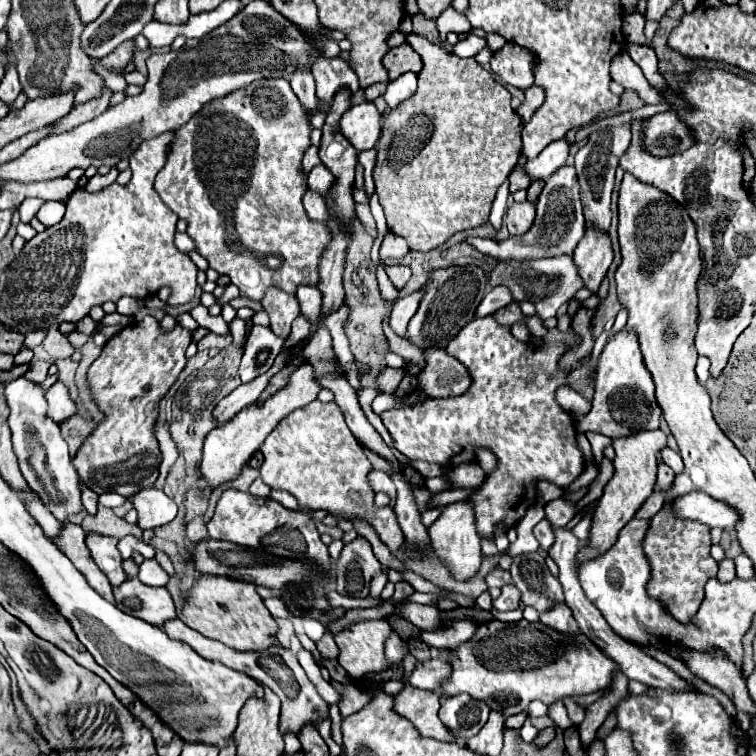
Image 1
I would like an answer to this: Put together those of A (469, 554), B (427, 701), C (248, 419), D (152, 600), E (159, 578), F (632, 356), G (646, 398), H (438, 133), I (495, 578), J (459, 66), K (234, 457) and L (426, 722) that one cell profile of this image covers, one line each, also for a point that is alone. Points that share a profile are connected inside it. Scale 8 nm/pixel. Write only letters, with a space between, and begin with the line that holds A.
A
B L
C K
D
E
F G
H J
I

